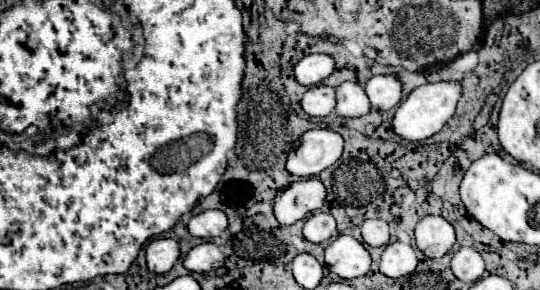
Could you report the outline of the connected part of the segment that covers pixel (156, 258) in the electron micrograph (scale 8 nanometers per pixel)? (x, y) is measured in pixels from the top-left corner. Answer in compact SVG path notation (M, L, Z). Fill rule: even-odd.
M155 238L147 244L147 266L155 274L165 274L179 260L181 250L175 238Z

